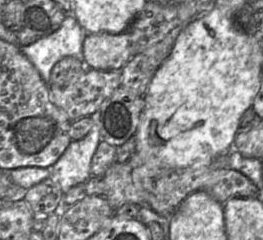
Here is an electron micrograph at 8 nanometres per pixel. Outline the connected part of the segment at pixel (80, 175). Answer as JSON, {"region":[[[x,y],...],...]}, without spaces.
{"region":[[[100,109],[90,116],[94,124],[81,140],[71,140],[65,152],[50,167],[51,180],[65,194],[70,188],[85,182],[91,177],[92,157],[101,142]]]}

